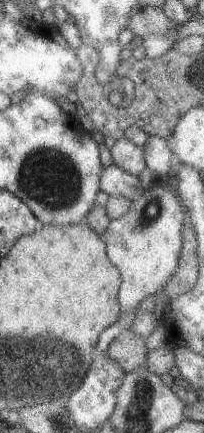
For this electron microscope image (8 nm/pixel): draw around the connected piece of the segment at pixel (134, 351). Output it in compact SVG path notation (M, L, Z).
M124 330L110 342L106 355L109 357L109 361L115 361L115 363L123 369L123 373L127 374L128 372L133 371L133 369L141 367L143 363L146 363L146 358L148 357L149 351L147 351L145 344L146 339L142 336L135 334L130 330Z

